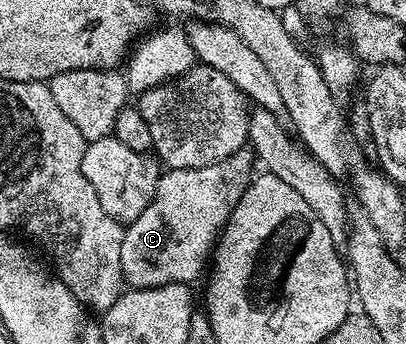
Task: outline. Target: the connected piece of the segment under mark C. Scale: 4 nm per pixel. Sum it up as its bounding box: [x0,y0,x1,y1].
[121,149,253,288]

